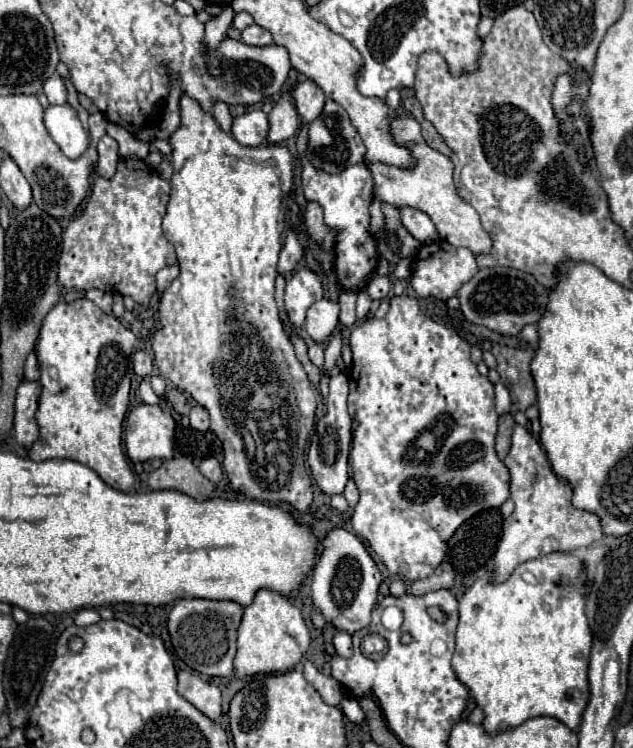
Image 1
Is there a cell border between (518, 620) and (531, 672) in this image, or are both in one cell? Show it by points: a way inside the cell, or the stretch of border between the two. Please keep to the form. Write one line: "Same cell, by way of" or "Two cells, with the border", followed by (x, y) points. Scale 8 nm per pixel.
Same cell, by way of (511, 660), (527, 675)

